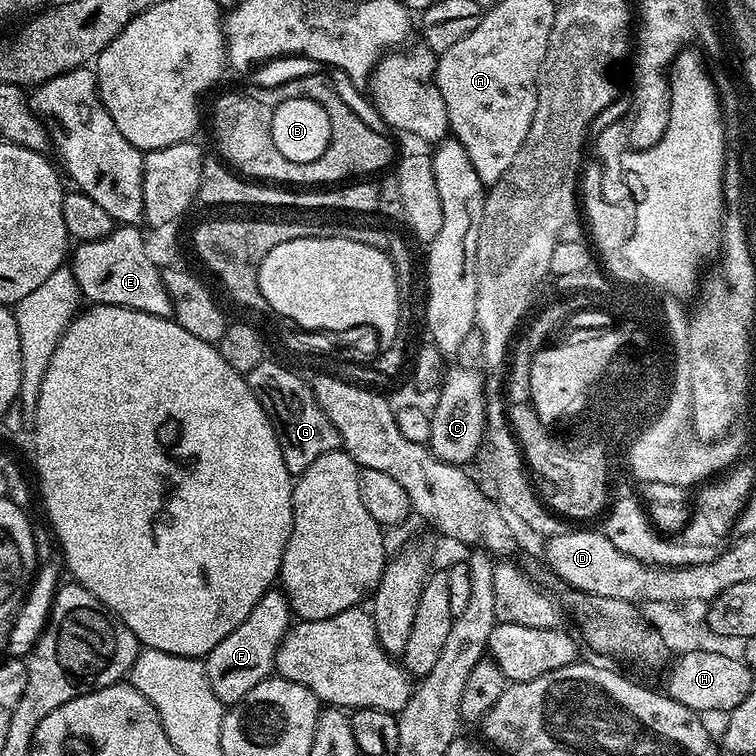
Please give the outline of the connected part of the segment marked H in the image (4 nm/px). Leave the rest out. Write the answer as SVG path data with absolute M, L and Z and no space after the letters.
M682 652L675 657L672 669L668 672L668 688L666 695L682 702L697 714L704 712L721 712L727 714L750 694L754 687L754 674L744 664L743 659L727 656L724 652Z

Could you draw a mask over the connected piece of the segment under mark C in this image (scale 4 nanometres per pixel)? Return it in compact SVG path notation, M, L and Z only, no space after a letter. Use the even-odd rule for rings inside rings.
M472 366L449 367L444 373L444 379L435 393L436 409L431 409L432 425L430 426L430 438L427 447L431 448L437 460L444 460L447 464L467 465L467 460L472 460L481 451L485 442L485 403L484 380L476 373L477 369Z

